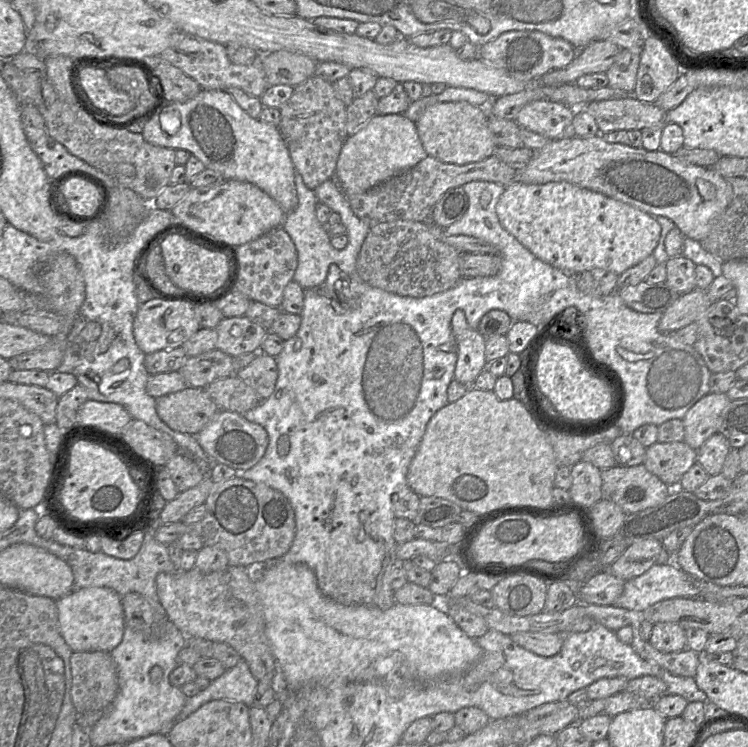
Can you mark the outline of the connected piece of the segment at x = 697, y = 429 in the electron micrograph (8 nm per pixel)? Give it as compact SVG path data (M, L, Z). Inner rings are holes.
M710 392L700 398L683 417L684 441L698 450L721 426L723 411L730 403L726 393Z

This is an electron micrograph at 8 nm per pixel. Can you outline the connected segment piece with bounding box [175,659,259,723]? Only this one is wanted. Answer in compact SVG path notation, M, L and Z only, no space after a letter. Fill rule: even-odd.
M245 660L226 670L220 677L195 696L187 698L185 706L175 719L184 720L202 705L215 700L230 700L252 706L259 681L253 676Z

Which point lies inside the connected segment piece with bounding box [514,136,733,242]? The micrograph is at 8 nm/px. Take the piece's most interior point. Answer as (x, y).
(691, 196)

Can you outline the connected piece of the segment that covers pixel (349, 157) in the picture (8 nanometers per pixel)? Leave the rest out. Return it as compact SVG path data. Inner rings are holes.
M376 114L345 141L335 170L335 179L346 198L361 194L379 183L410 170L426 158L416 124L404 114Z

